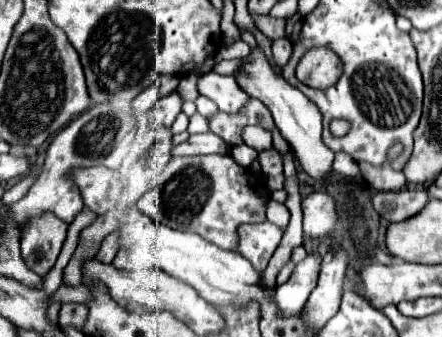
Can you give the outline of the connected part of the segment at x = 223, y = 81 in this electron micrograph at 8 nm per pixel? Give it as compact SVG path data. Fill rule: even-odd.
M207 72L199 78L197 88L203 96L211 98L219 106L221 112L227 112L227 114L237 114L251 98L251 94L247 94L237 84L235 74L221 76L217 72Z

